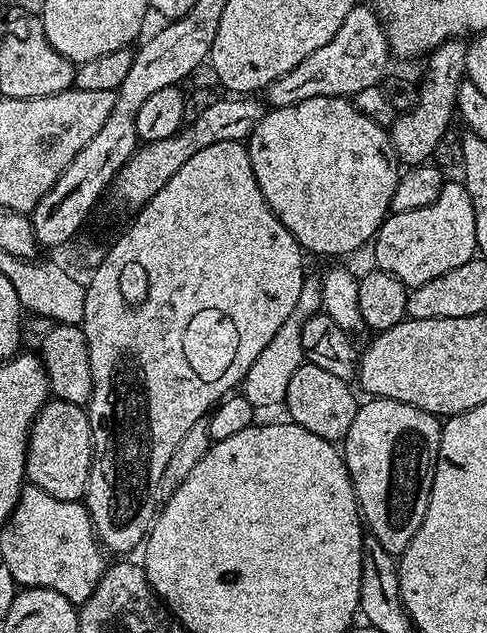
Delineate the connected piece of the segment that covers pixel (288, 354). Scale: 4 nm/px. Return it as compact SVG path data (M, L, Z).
M307 278L300 289L300 301L296 301L296 305L290 316L284 321L284 325L280 325L280 329L276 329L276 337L272 337L272 341L268 341L268 345L264 345L260 357L256 357L256 361L252 361L246 378L240 384L241 394L245 395L246 400L256 409L274 407L277 403L279 406L285 400L288 393L288 381L292 381L292 373L296 373L296 369L304 362L302 325L307 319L319 314L321 305L321 282L317 278Z

